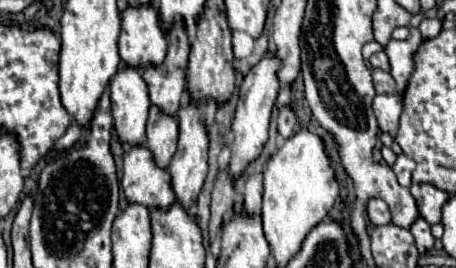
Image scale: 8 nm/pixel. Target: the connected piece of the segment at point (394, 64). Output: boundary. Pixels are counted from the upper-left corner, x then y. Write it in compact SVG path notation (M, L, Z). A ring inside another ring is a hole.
M409 28L409 38L407 40L391 40L385 46L385 54L389 56L391 64L391 76L397 82L397 94L401 96L409 84L409 78L415 70L415 52L419 44L423 42L421 32L417 28Z

